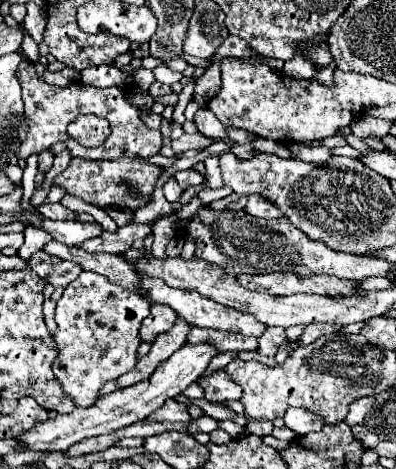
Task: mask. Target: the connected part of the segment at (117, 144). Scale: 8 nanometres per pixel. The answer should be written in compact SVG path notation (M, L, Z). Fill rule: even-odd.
M25 60L19 64L17 70L21 88L23 88L23 102L25 102L25 118L29 124L29 134L25 142L21 142L17 150L17 158L27 158L33 152L41 152L55 142L65 142L66 148L71 152L72 157L79 157L90 160L112 160L120 156L121 152L127 156L155 156L161 150L161 132L149 130L141 120L139 120L139 110L133 108L125 100L125 90L123 88L93 88L93 86L81 86L71 84L71 86L53 86L43 82L35 74L35 66ZM79 114L95 114L111 124L111 136L99 147L86 148L81 146L67 133L69 118L77 118Z

